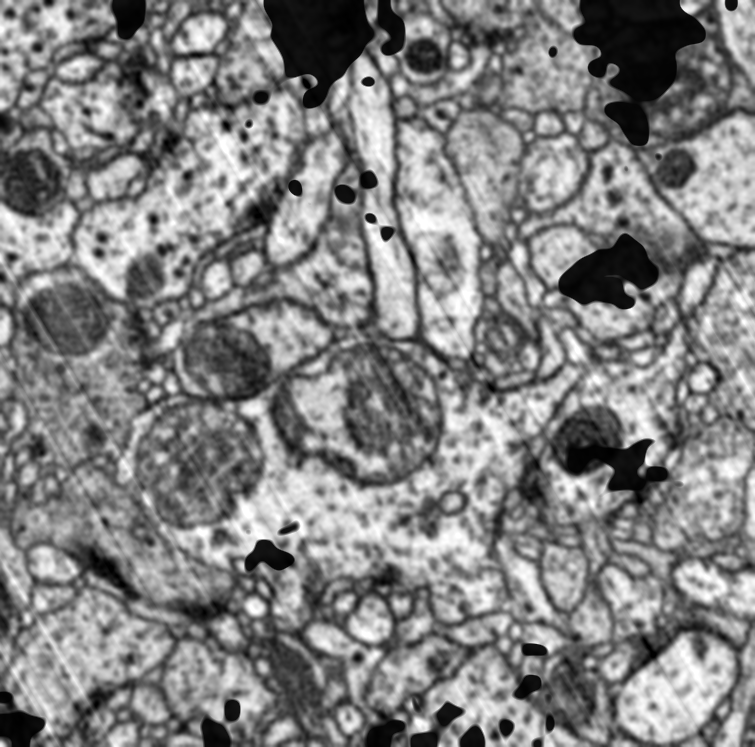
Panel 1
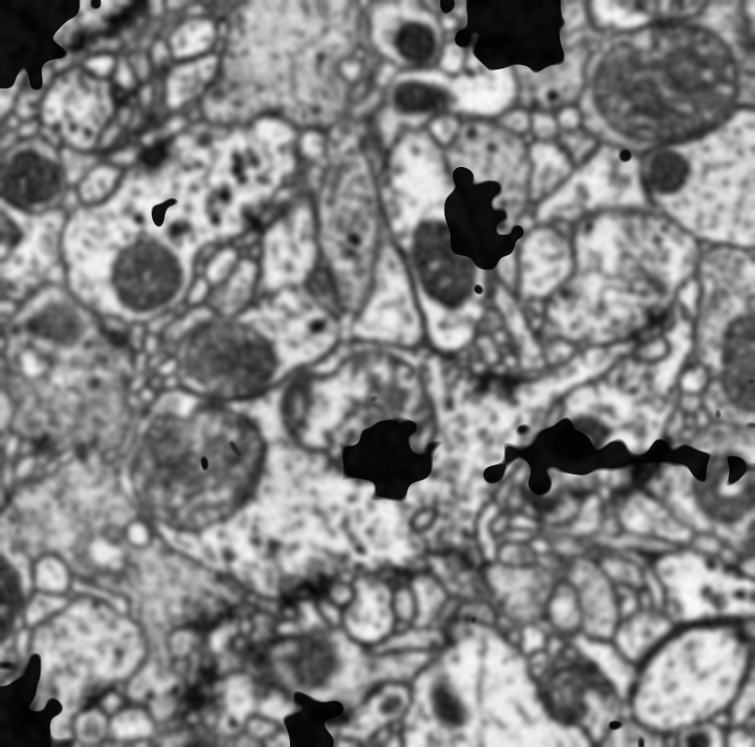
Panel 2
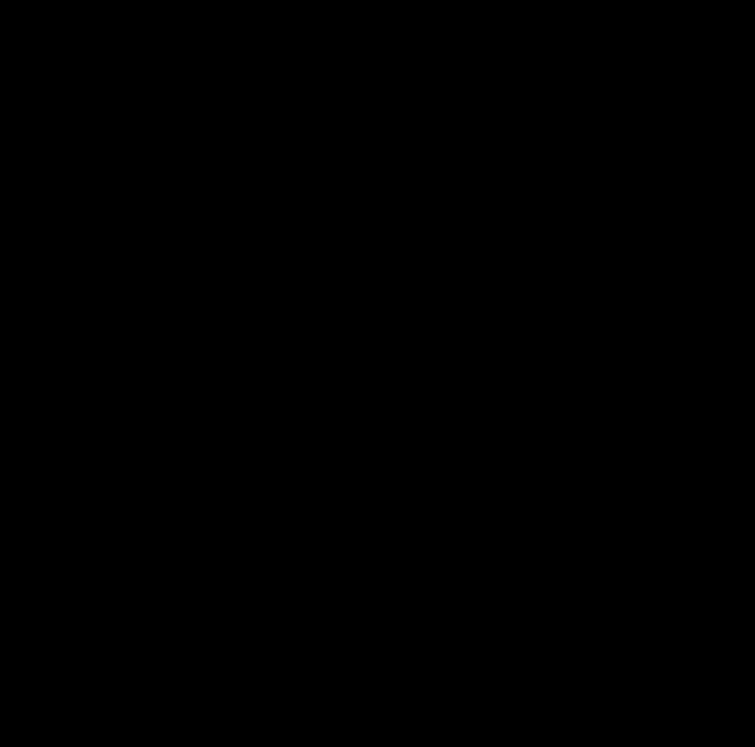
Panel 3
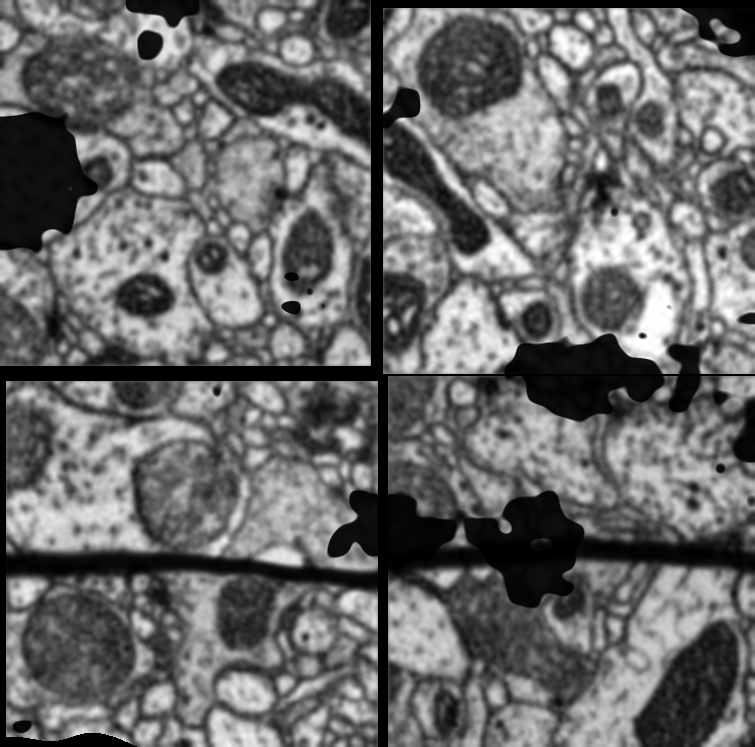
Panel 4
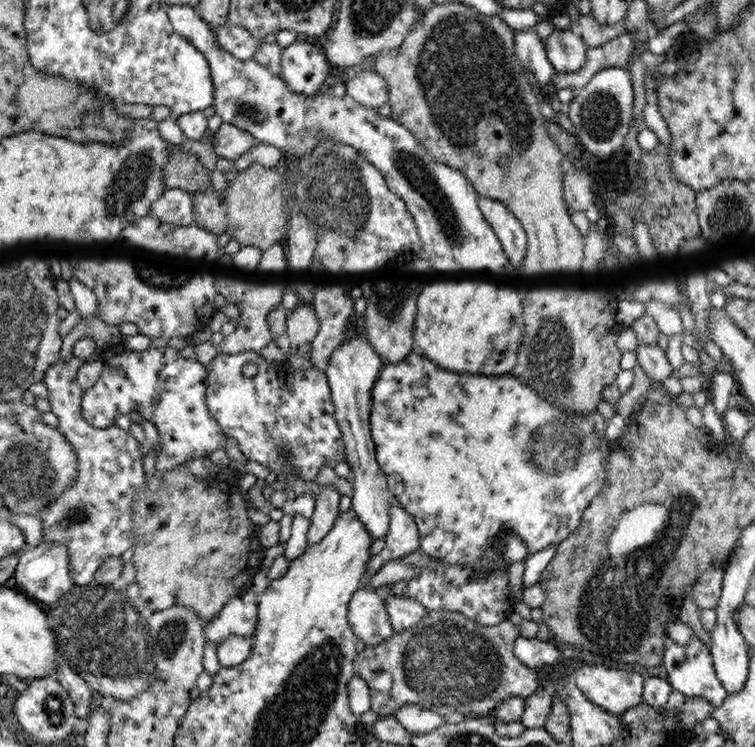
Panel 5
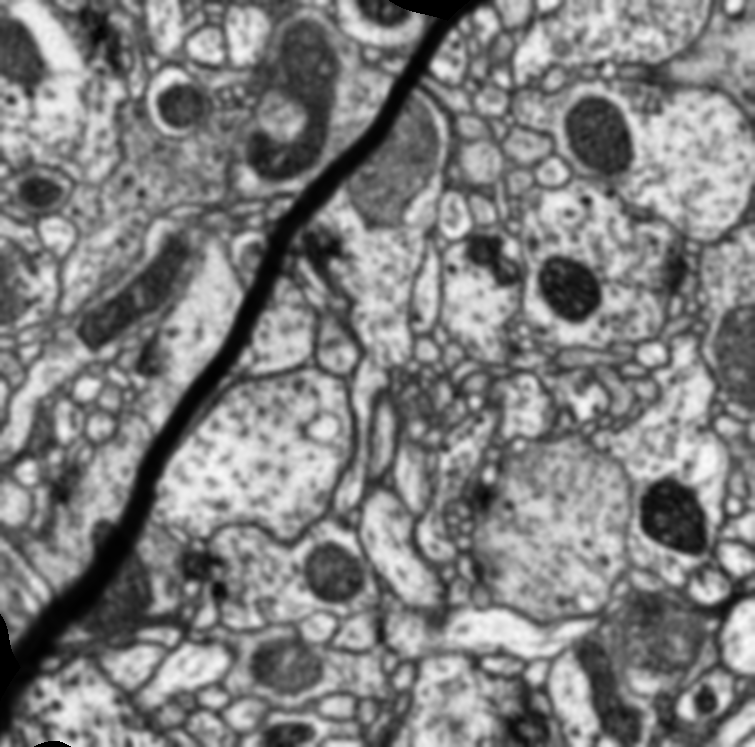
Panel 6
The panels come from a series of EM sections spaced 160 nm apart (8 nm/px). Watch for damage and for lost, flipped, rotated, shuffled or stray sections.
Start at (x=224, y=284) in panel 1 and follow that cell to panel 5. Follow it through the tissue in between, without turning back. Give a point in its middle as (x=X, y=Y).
(x=455, y=240)

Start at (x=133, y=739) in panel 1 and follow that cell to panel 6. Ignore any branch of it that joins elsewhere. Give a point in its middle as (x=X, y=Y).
(x=130, y=668)

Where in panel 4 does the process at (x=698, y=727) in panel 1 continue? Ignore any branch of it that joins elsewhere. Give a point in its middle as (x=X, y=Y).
(x=404, y=623)

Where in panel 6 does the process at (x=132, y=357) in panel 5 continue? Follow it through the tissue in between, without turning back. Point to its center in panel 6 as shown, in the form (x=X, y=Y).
(x=578, y=396)

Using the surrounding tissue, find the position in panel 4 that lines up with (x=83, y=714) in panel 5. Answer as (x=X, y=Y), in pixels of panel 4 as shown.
(x=471, y=700)

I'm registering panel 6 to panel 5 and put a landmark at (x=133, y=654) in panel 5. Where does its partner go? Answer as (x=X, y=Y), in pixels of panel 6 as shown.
(x=617, y=659)

